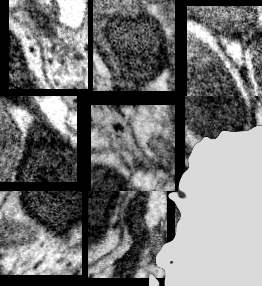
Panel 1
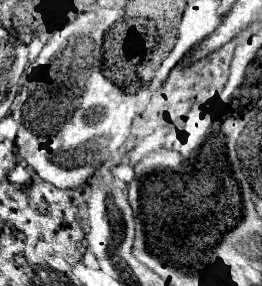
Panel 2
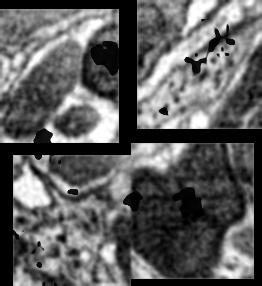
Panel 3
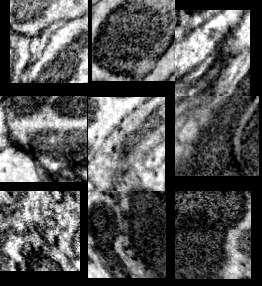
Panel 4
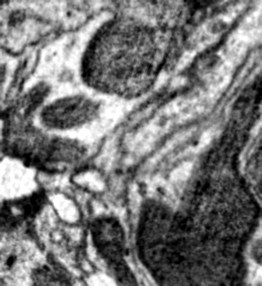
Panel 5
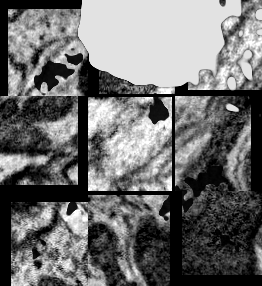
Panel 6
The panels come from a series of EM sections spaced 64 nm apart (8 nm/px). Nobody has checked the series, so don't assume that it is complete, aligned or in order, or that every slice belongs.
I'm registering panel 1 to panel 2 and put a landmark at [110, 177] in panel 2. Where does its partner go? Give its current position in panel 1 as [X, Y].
[154, 186]

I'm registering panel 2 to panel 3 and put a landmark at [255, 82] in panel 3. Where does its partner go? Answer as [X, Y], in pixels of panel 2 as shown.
[250, 96]

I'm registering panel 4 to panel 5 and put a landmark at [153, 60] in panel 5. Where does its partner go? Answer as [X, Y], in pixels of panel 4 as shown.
[158, 45]

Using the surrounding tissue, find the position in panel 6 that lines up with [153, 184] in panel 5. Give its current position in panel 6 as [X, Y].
[150, 185]

